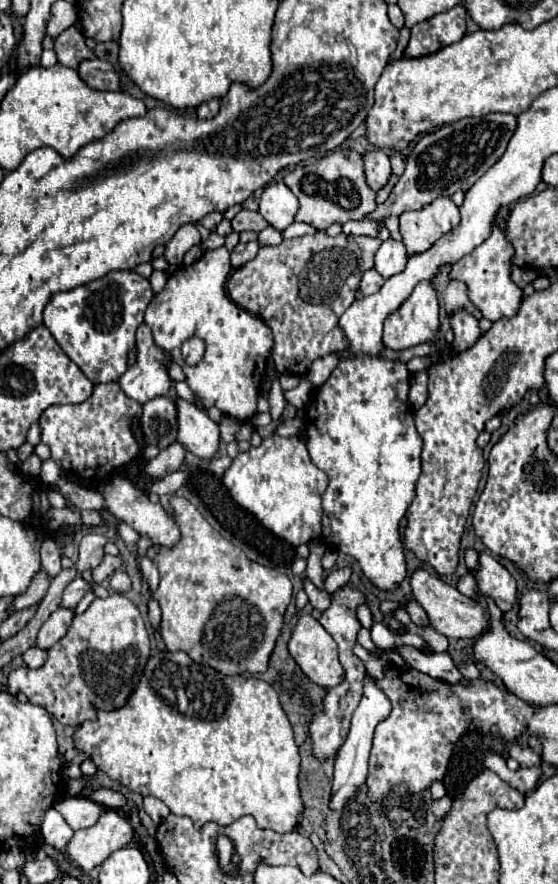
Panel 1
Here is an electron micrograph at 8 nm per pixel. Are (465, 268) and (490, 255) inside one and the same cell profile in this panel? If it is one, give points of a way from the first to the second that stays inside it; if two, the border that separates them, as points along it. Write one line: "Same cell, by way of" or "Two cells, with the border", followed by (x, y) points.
Same cell, by way of (471, 271)

